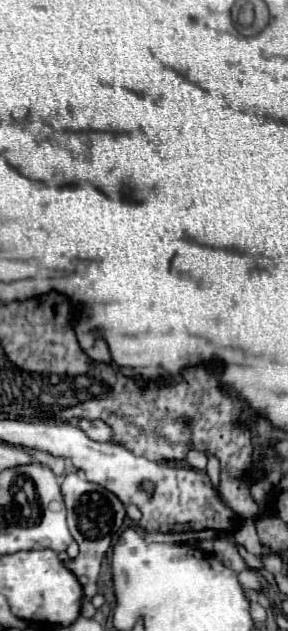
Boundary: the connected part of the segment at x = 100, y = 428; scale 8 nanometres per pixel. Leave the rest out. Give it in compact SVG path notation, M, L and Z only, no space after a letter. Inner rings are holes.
M79 420L79 424L77 424L89 438L95 438L97 442L111 442L113 440L113 432L111 432L111 428L105 424L105 422L101 422L101 420L95 420L95 422L89 422L89 420Z

